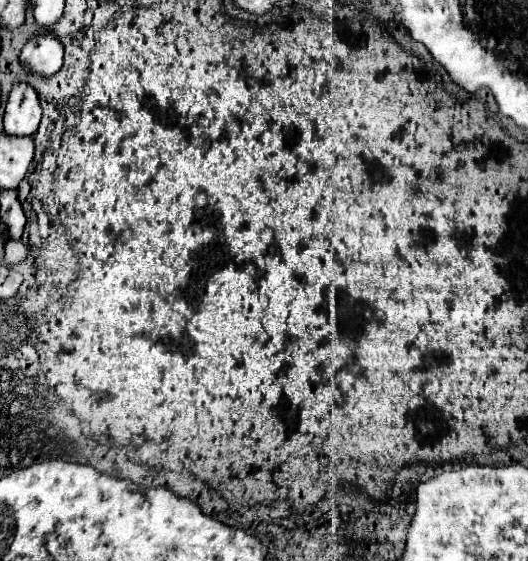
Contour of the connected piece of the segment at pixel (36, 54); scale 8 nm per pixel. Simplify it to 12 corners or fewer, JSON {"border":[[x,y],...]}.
{"border":[[54,31],[28,39],[24,67],[54,75],[64,47]]}

